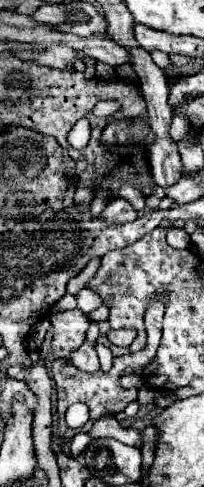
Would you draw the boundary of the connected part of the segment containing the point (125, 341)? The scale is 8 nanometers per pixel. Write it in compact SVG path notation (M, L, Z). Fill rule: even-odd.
M123 327L123 329L109 329L107 331L107 339L113 345L119 345L119 347L129 347L135 337L137 337L137 329L135 327Z

